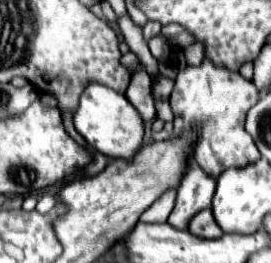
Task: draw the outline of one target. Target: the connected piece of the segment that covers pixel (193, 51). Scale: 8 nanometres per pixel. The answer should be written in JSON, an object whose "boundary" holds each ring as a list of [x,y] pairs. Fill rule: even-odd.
{"boundary":[[[194,43],[184,49],[186,61],[189,66],[199,65],[199,53],[203,53],[204,45],[202,43]]]}

